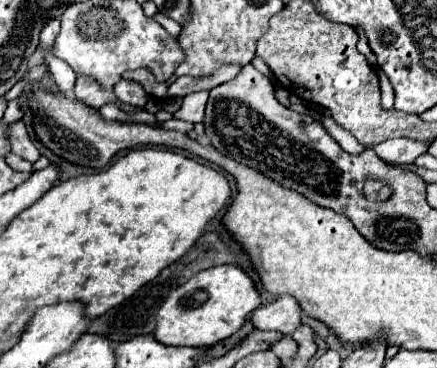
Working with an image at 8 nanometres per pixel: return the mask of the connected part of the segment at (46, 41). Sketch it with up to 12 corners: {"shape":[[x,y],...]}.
{"shape":[[51,19],[41,31],[43,47],[51,47],[59,33],[59,19]]}

